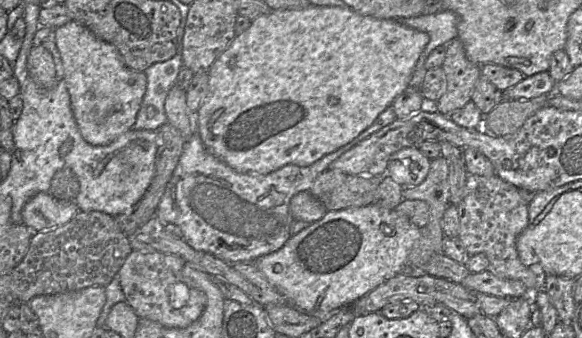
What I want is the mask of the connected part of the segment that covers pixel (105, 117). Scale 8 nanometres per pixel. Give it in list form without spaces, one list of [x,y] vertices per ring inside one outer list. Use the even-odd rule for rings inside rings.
[[[74,20],[53,30],[64,66],[64,80],[70,95],[72,112],[82,137],[92,146],[113,142],[121,134],[133,128],[146,91],[146,75],[144,72],[128,68],[114,45],[98,38],[88,28]]]

